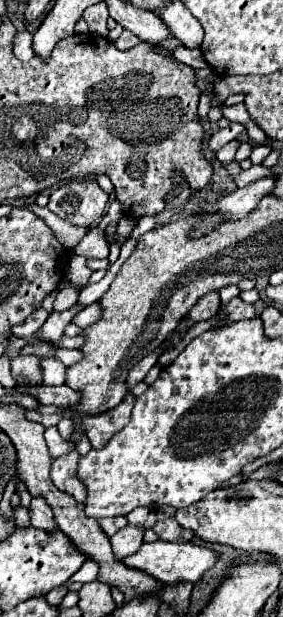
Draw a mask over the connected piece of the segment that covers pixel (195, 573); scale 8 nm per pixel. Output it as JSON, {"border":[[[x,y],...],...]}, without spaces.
{"border":[[[154,541],[154,543],[144,543],[134,555],[124,559],[124,565],[140,569],[150,573],[152,577],[168,583],[168,585],[178,585],[178,583],[198,583],[204,573],[218,561],[218,553],[208,549],[208,547],[200,547],[192,541],[188,543],[168,543],[168,541]]]}

